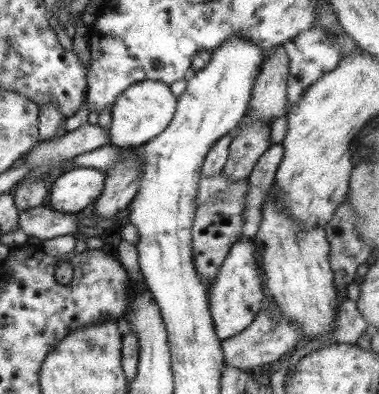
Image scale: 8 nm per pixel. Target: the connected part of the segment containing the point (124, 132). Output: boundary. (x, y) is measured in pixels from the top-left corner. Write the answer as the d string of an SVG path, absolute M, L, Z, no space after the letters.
M153 80L131 84L110 107L111 123L107 129L109 144L119 148L134 148L147 143L166 129L175 109L176 99L168 85Z

